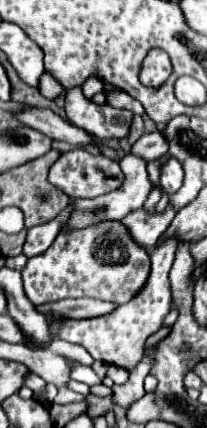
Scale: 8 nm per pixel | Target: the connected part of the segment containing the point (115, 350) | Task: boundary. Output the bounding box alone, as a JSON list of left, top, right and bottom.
[49,238,177,368]

